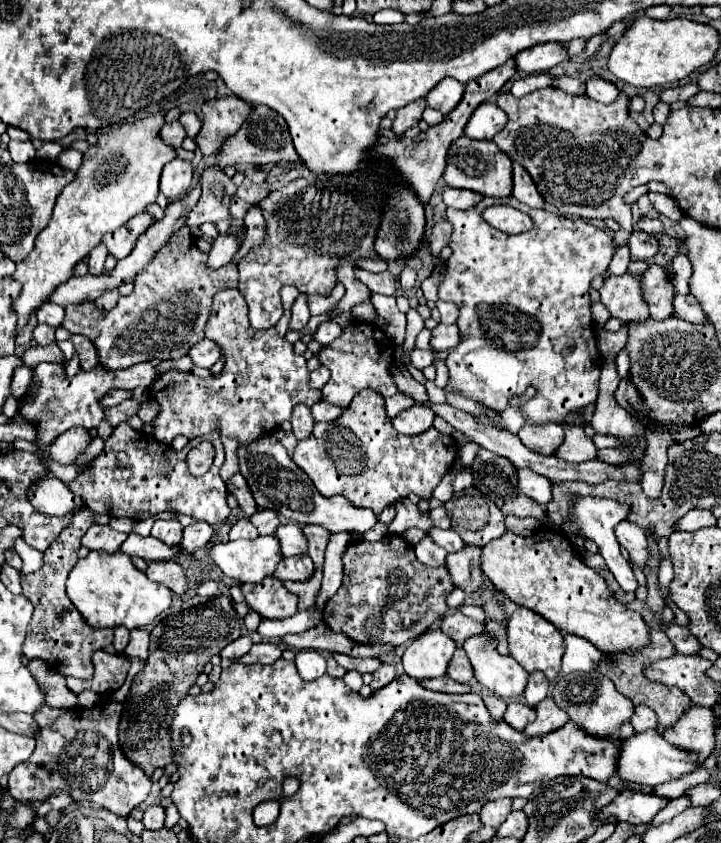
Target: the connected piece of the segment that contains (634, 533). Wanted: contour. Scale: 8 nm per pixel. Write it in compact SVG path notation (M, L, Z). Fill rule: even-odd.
M622 520L622 522L614 528L614 534L616 534L618 544L628 550L630 560L632 560L634 564L638 564L640 568L644 568L644 564L646 564L646 552L648 552L646 544L648 544L648 542L646 542L646 536L644 536L642 528L640 528L638 524L634 524L634 522Z

